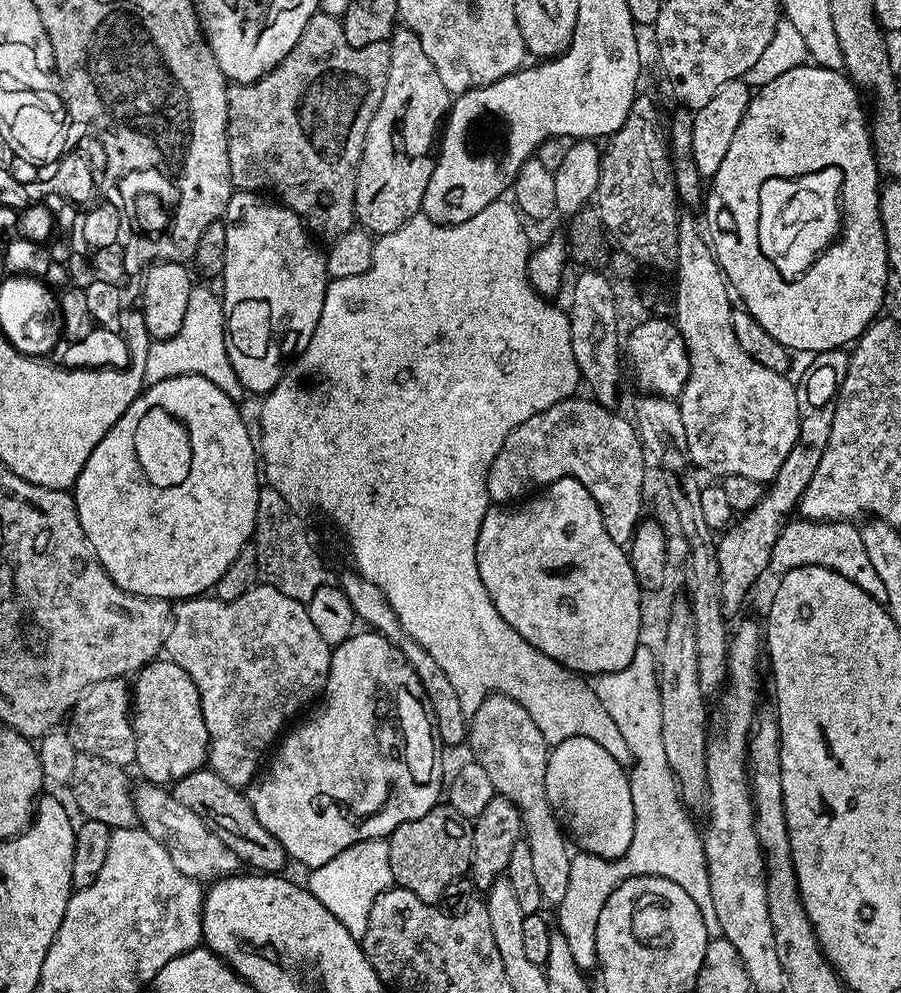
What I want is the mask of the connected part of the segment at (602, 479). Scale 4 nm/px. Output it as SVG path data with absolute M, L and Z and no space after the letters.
M569 398L526 418L502 442L502 448L492 459L484 482L492 502L516 502L545 484L563 476L573 476L600 505L610 538L621 546L631 541L644 508L643 447L636 435L633 421L627 415L615 416L615 411L601 408L591 398Z

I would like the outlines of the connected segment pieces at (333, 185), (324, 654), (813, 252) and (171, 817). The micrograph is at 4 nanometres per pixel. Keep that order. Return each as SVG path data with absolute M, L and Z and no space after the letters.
M317 10L282 62L254 82L233 83L229 87L228 158L233 189L271 194L280 204L296 212L307 231L317 237L335 238L352 230L356 167L360 165L370 118L374 118L374 110L378 110L378 102L382 102L386 90L391 53L387 43L361 48L346 44L343 23Z
M257 583L250 590L246 590L246 594L242 594L238 598L229 601L217 600L208 594L197 596L190 600L179 601L170 612L170 623L164 633L163 651L166 653L167 659L175 662L190 676L198 692L200 710L206 724L206 734L208 735L207 767L214 774L218 774L218 778L222 778L222 782L226 782L231 788L239 788L241 790L247 789L248 785L253 783L257 773L261 771L262 763L260 764L260 759L263 758L264 751L266 751L268 747L271 749L273 745L277 743L278 737L285 731L284 723L286 723L287 720L315 694L315 692L317 695L317 693L323 689L324 679L328 676L328 662L331 656L329 644L322 642L322 637L318 634L318 630L310 622L310 614L308 613L307 607L299 600L286 598L286 594L274 590L269 584L261 583Z
M760 196L759 210L762 216L758 222L759 238L761 236L792 236L788 244L760 244L762 252L767 260L778 270L780 274L788 279L796 279L827 251L829 244L833 243L832 232L828 232L828 196Z
M140 782L140 785L136 784L132 788L132 801L139 827L144 828L150 838L162 842L166 854L170 854L174 861L174 866L178 866L178 870L182 870L186 878L211 882L221 880L223 876L237 875L241 871L238 854L234 854L234 850L230 850L230 846L222 842L222 838L215 836L206 822L198 818L198 814L186 810L186 806L175 800L167 787Z

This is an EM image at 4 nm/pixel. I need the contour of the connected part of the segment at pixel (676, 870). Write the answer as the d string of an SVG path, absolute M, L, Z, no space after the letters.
M647 646L637 648L630 666L617 672L601 672L591 681L591 686L596 691L598 702L618 726L618 734L626 740L630 748L632 765L628 772L630 782L630 798L634 798L634 838L630 842L630 850L616 860L603 860L592 856L588 852L577 851L570 862L570 882L566 885L566 896L558 905L560 924L558 931L564 936L566 946L570 946L570 954L581 970L595 969L596 962L596 923L598 914L613 890L619 884L632 876L661 876L670 878L670 882L678 882L690 898L694 898L698 910L702 910L702 922L706 922L706 930L710 934L720 932L718 914L714 914L714 898L710 898L710 880L708 867L704 862L704 841L698 828L692 825L689 809L680 797L680 790L676 787L676 779L666 762L666 749L662 746L662 702L658 698L658 678L656 677L656 656Z

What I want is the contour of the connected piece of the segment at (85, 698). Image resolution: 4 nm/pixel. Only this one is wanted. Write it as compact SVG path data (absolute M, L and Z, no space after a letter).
M124 678L103 680L94 682L89 688L82 690L67 717L66 731L77 752L104 758L106 762L121 766L131 765L136 759L136 747L130 715L129 681Z

